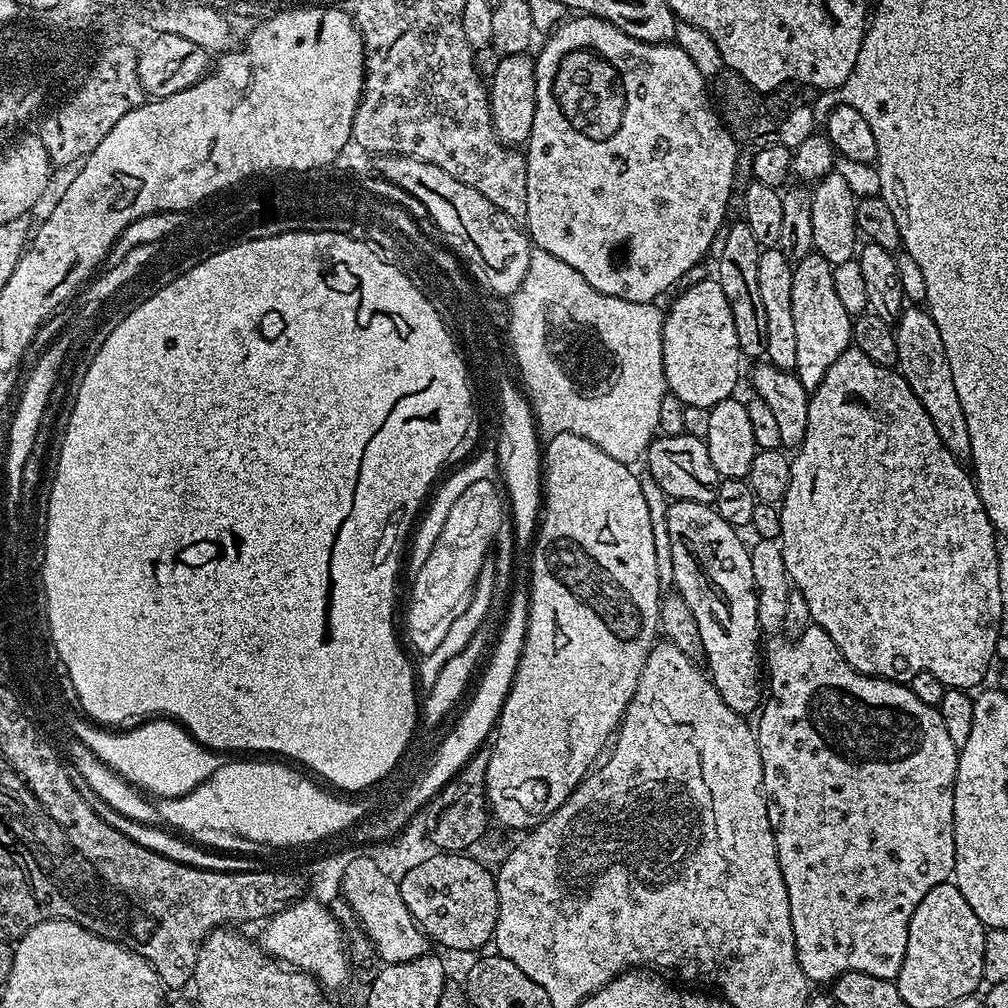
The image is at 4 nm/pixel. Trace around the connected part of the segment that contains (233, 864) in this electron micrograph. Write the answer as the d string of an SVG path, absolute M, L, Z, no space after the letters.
M74 766L68 768L68 777L70 783L74 785L74 790L78 790L78 794L82 794L82 798L86 798L86 802L90 806L90 810L94 810L94 814L98 814L98 818L102 818L102 822L106 822L110 826L114 826L114 830L118 830L122 834L126 834L126 838L130 838L134 842L138 842L142 846L146 846L150 850L154 850L158 854L162 854L166 858L170 858L174 862L182 862L189 864L195 868L205 868L206 870L214 870L215 872L250 872L253 871L253 857L248 854L241 854L231 850L211 850L207 852L204 848L199 848L196 844L187 844L183 840L185 837L180 834L173 834L171 831L165 830L163 827L155 828L152 822L135 820L126 814L122 814L118 810L114 810L114 806L110 806L110 802L106 802L98 794L98 790L94 790L91 779L83 771L79 772Z

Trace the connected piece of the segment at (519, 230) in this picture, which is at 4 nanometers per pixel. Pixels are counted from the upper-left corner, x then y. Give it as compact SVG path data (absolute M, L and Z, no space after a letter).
M387 160L381 161L381 171L387 176L430 176L430 186L440 186L440 194L452 198L452 204L458 208L464 222L468 222L468 230L476 236L476 244L484 246L484 250L500 250L500 246L508 246L506 242L514 242L514 246L534 246L527 231L517 221L511 220L498 206L494 206L478 190L466 186L466 182L458 182L454 174L446 174L442 166L434 166L421 160Z

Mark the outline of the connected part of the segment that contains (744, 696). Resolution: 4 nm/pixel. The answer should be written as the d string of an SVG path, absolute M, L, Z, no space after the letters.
M672 500L669 505L668 544L672 547L675 591L683 596L697 619L710 679L730 710L755 713L766 691L760 685L762 629L756 613L756 584L749 545L740 541L736 533L739 531L721 518L715 507L693 500Z

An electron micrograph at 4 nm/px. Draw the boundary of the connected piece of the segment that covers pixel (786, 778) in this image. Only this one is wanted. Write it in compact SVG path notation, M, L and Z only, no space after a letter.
M811 626L802 637L784 645L776 652L776 669L772 672L776 693L767 697L760 716L760 728L755 729L756 741L764 767L764 791L771 803L780 811L775 821L778 862L790 898L790 918L794 926L794 942L798 962L809 982L831 982L847 972L865 972L874 978L895 981L906 958L908 927L918 902L934 890L934 886L949 883L956 870L956 823L954 822L954 786L960 754L956 743L946 734L939 707L922 702L907 683L881 680L859 672L838 650L826 630Z

